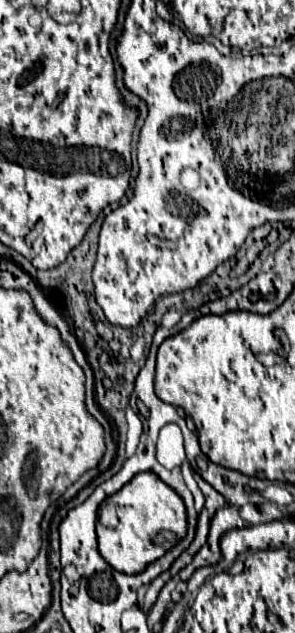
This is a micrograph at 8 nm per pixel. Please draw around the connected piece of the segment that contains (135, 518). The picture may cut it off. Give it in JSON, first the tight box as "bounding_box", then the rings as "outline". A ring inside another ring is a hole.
{"bounding_box":[96,472,188,574],"outline":[[[142,472],[134,476],[110,500],[116,506],[120,524],[118,528],[110,530],[106,526],[100,526],[98,522],[96,534],[102,558],[118,572],[138,574],[146,570],[148,564],[162,558],[170,548],[174,548],[174,544],[178,544],[186,536],[188,522],[186,522],[184,500],[152,472]]]}

